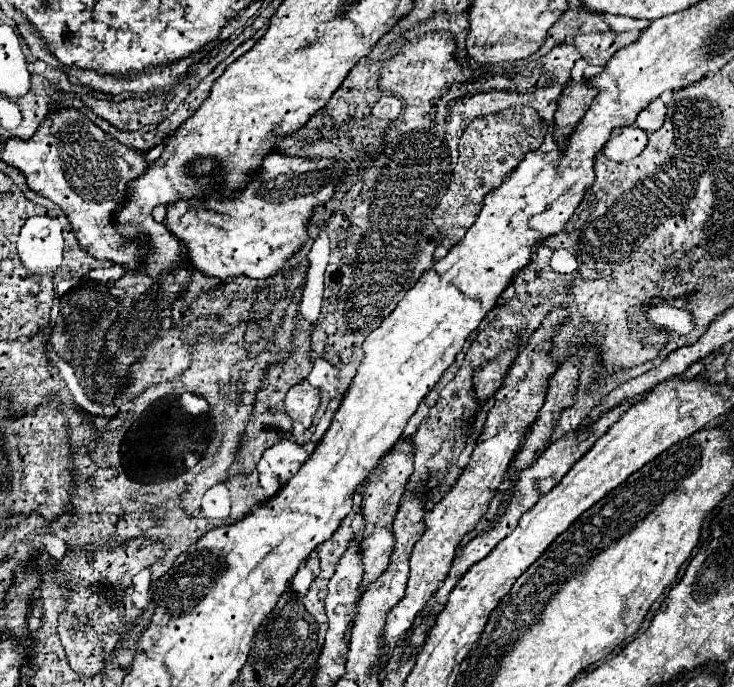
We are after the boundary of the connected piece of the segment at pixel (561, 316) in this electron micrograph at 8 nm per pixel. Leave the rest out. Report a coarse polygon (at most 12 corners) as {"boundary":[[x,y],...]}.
{"boundary":[[554,308],[520,350],[468,466],[426,512],[390,656],[488,510],[546,400]]}

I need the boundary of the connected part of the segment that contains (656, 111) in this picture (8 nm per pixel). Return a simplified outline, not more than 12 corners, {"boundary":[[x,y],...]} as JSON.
{"boundary":[[660,98],[638,114],[636,126],[654,132],[662,126],[666,106]]}

